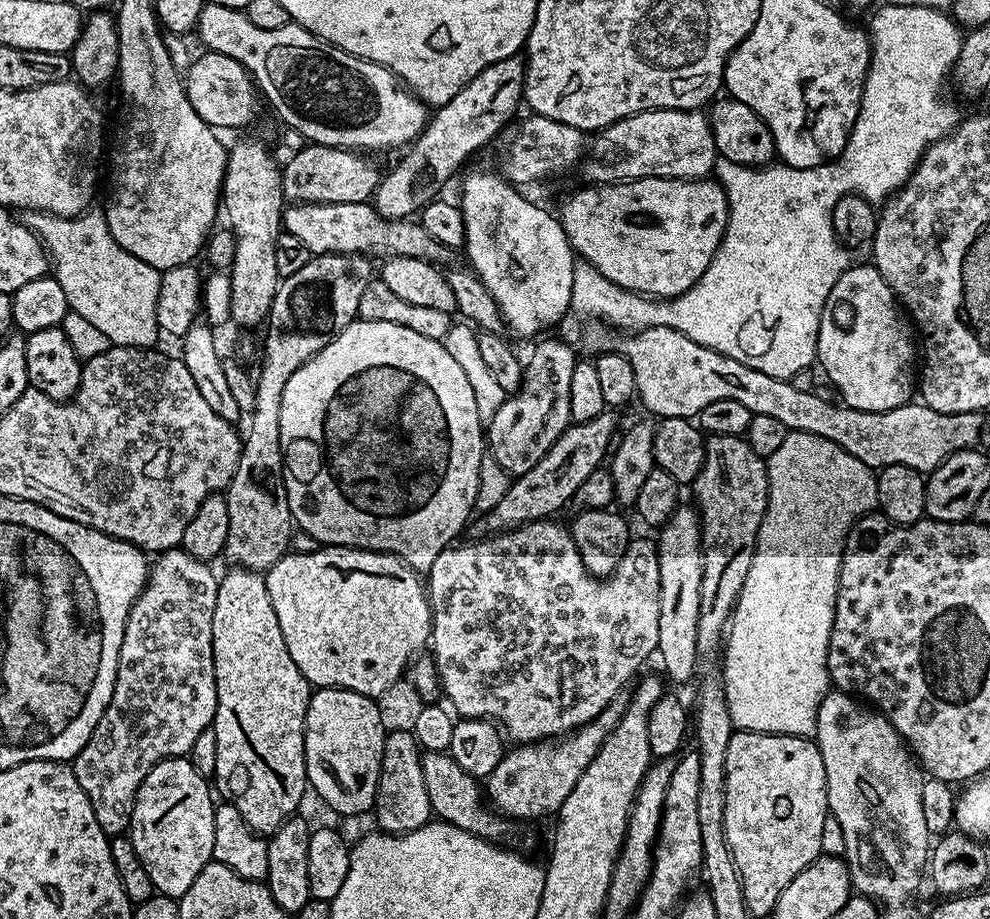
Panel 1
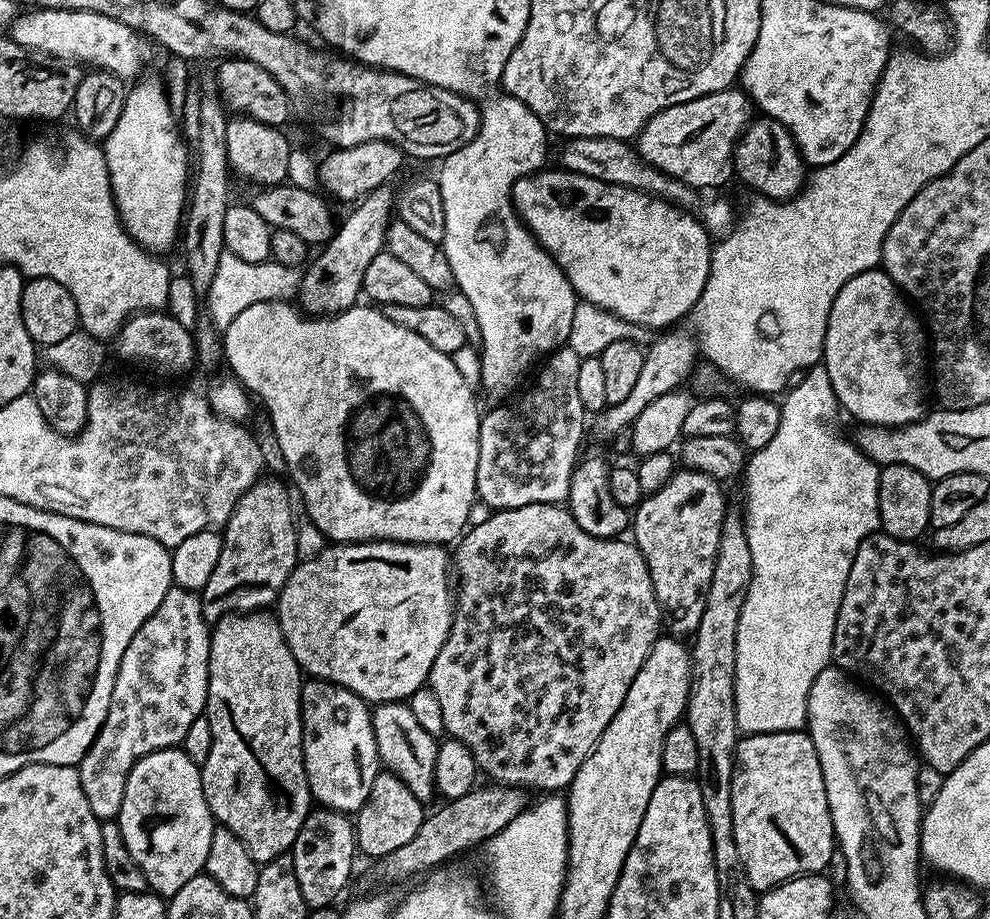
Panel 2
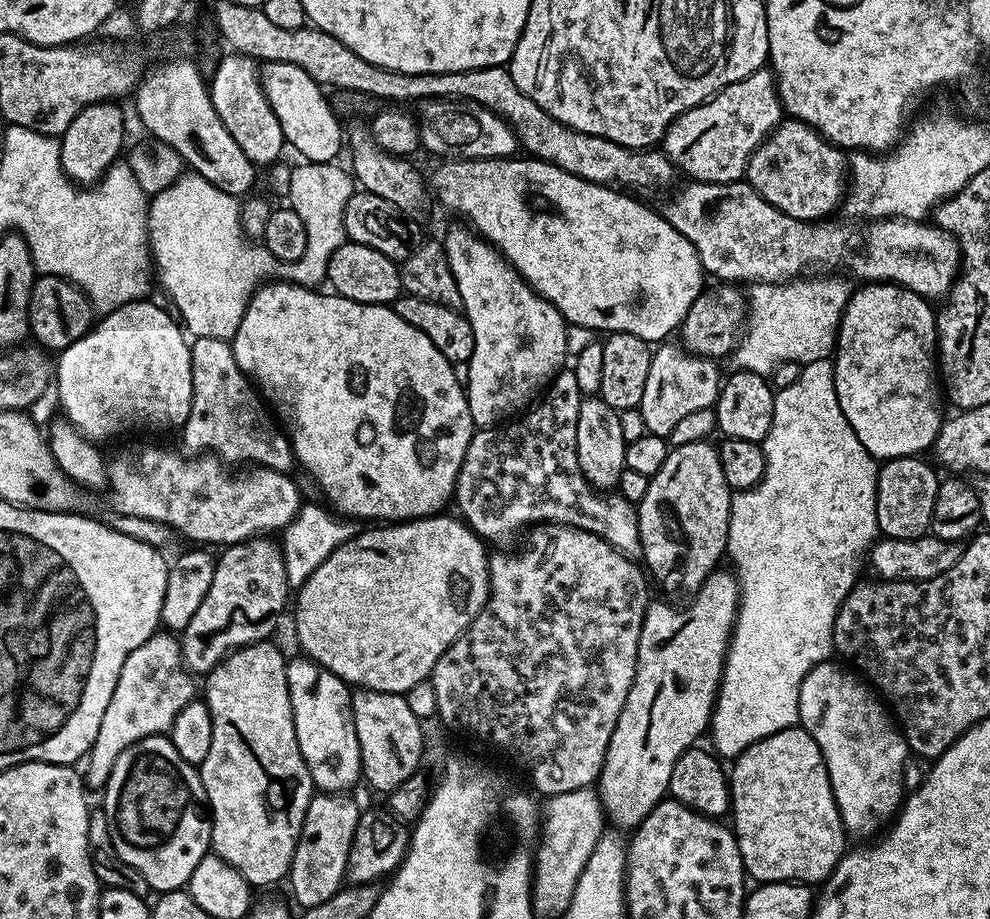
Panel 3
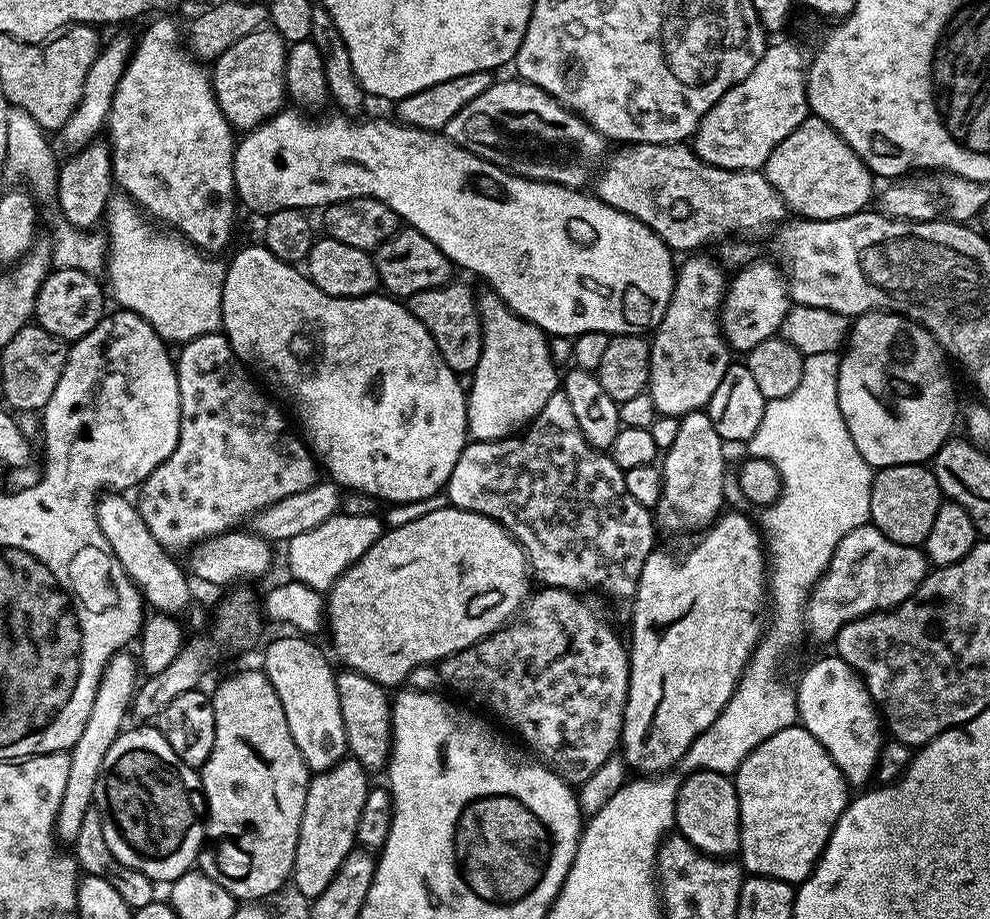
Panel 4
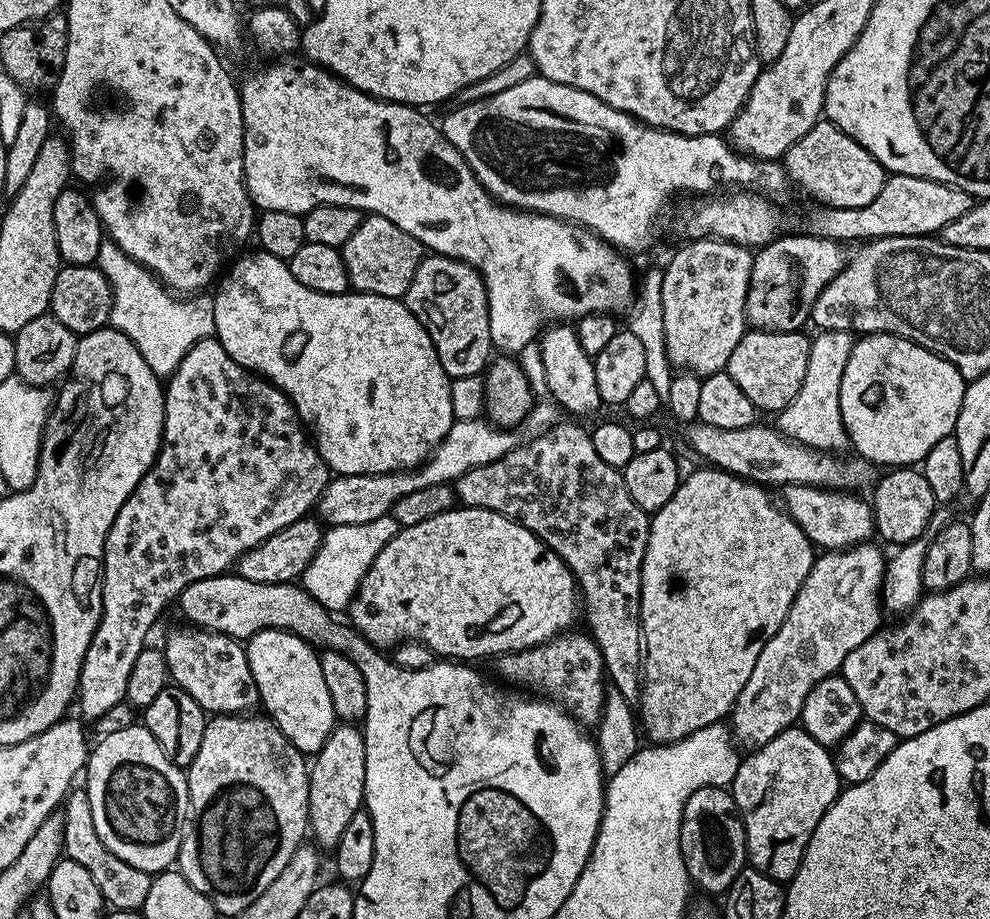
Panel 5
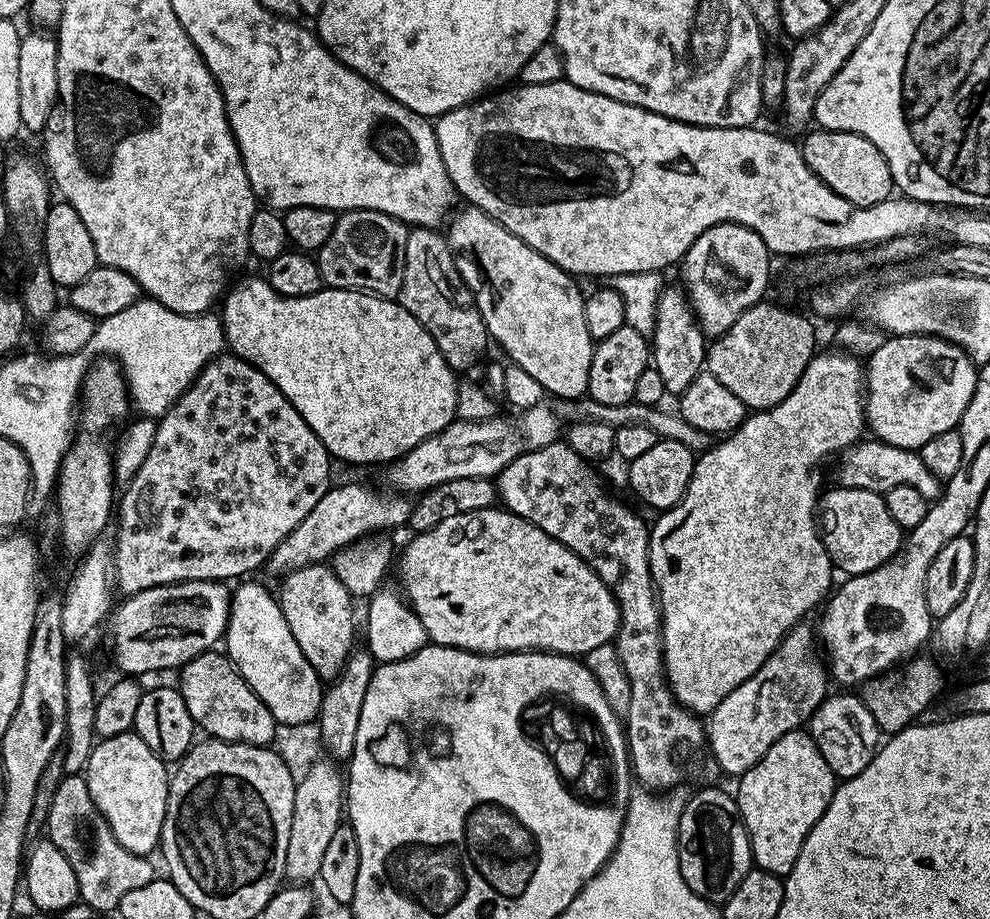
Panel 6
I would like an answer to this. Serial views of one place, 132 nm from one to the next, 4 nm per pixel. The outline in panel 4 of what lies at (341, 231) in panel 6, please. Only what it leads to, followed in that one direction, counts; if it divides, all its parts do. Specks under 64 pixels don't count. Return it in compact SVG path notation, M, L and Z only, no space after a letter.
M404 226L397 230L389 240L374 249L374 261L379 287L393 298L407 298L422 290L441 288L453 279L452 261L416 228Z

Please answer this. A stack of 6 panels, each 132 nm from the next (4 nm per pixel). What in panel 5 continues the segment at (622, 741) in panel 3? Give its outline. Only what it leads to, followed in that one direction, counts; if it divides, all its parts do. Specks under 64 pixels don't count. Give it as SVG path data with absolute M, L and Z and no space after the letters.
M700 466L697 472L683 477L670 502L662 506L652 517L648 526L648 545L642 562L642 590L640 591L640 625L644 628L644 667L642 669L642 687L638 701L638 720L642 732L648 736L653 745L673 744L685 740L694 730L702 730L702 726L721 723L731 713L736 704L742 686L750 678L750 670L754 670L754 662L758 662L758 654L762 654L762 646L774 638L778 626L786 618L806 574L810 574L814 559L814 545L803 528L792 521L791 516L774 499L763 484L753 484L732 472L724 472L720 468Z

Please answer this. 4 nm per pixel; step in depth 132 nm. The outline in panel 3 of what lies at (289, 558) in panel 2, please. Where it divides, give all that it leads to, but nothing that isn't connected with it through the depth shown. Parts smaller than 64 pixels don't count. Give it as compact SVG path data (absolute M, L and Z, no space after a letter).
M261 534L241 544L229 544L221 552L224 553L219 553L214 582L210 582L198 614L190 618L179 637L184 666L193 674L213 672L237 648L269 639L280 620L284 603L290 600L286 562L281 545L275 539Z

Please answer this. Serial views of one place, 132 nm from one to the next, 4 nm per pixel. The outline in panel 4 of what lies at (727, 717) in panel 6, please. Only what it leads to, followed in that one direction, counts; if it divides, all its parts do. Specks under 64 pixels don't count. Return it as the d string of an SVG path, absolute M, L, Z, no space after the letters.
M871 522L850 530L850 534L846 534L846 538L838 542L827 570L822 574L820 581L812 587L812 597L808 599L806 609L807 635L813 636L816 640L835 641L844 624L854 622L872 612L896 608L902 602L906 602L906 598L910 598L914 590L918 590L918 586L927 578L929 571L930 565L923 547L890 542L890 538L886 538L886 534L882 534L882 530L878 530Z

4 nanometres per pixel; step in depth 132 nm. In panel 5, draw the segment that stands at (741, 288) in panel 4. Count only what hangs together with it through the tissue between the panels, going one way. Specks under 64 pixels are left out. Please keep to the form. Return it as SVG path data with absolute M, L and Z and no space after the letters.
M801 234L779 235L769 244L761 247L752 257L750 286L746 294L744 319L747 327L761 332L798 332L809 323L812 307L822 290L844 269L846 263L845 245L835 240L805 236Z

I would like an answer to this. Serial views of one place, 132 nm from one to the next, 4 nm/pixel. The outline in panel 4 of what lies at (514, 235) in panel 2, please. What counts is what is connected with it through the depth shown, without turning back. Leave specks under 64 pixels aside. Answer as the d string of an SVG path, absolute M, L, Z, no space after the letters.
M491 290L479 293L480 329L482 330L482 354L478 358L473 388L466 393L468 397L468 434L472 440L504 440L515 436L531 424L533 418L546 406L549 398L558 391L562 376L553 362L548 345L549 337L538 326L526 318L514 314L504 304L501 296Z

